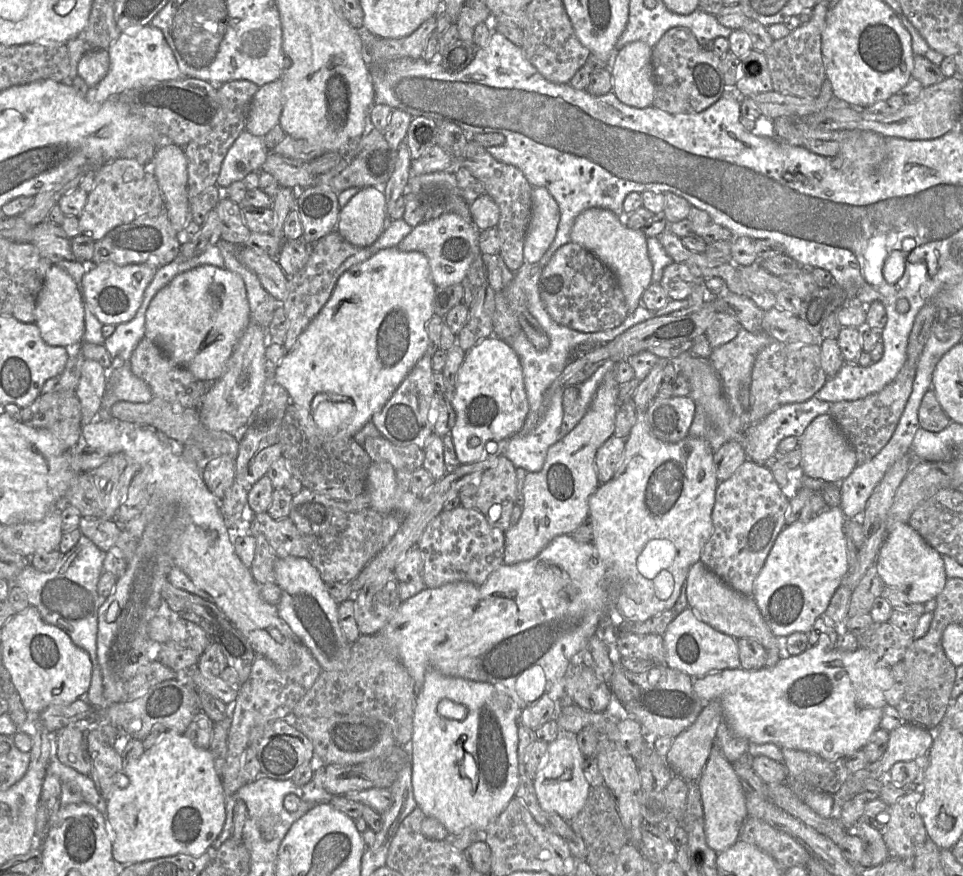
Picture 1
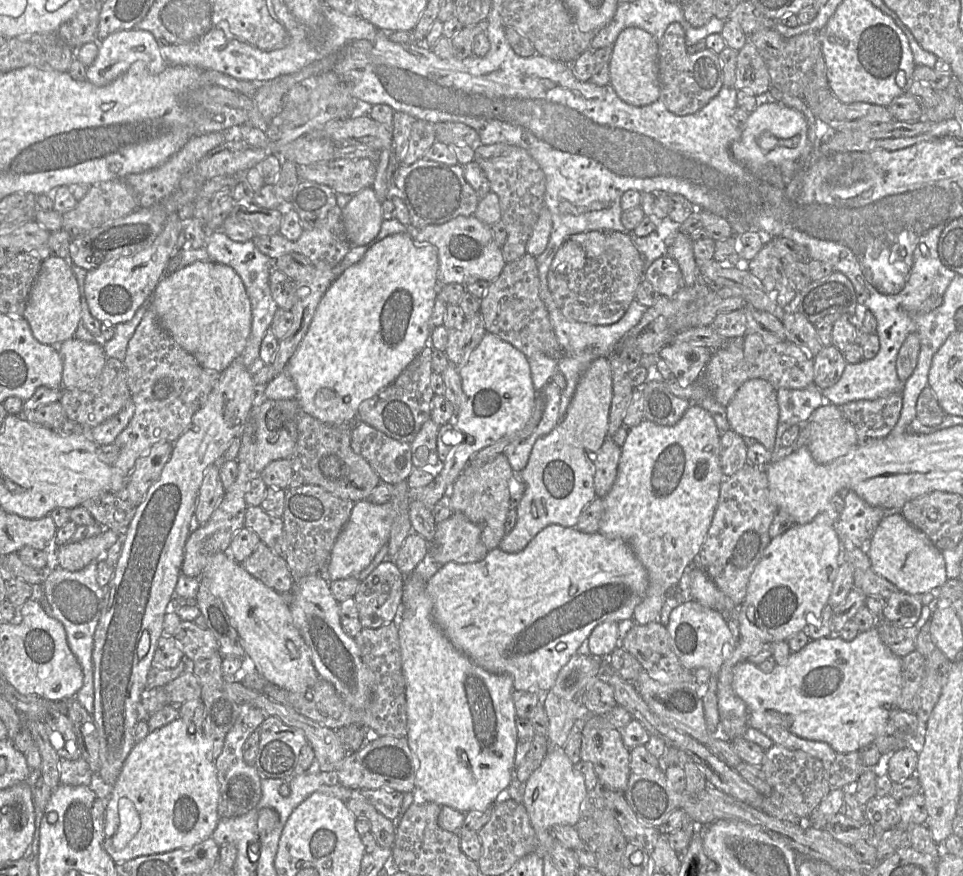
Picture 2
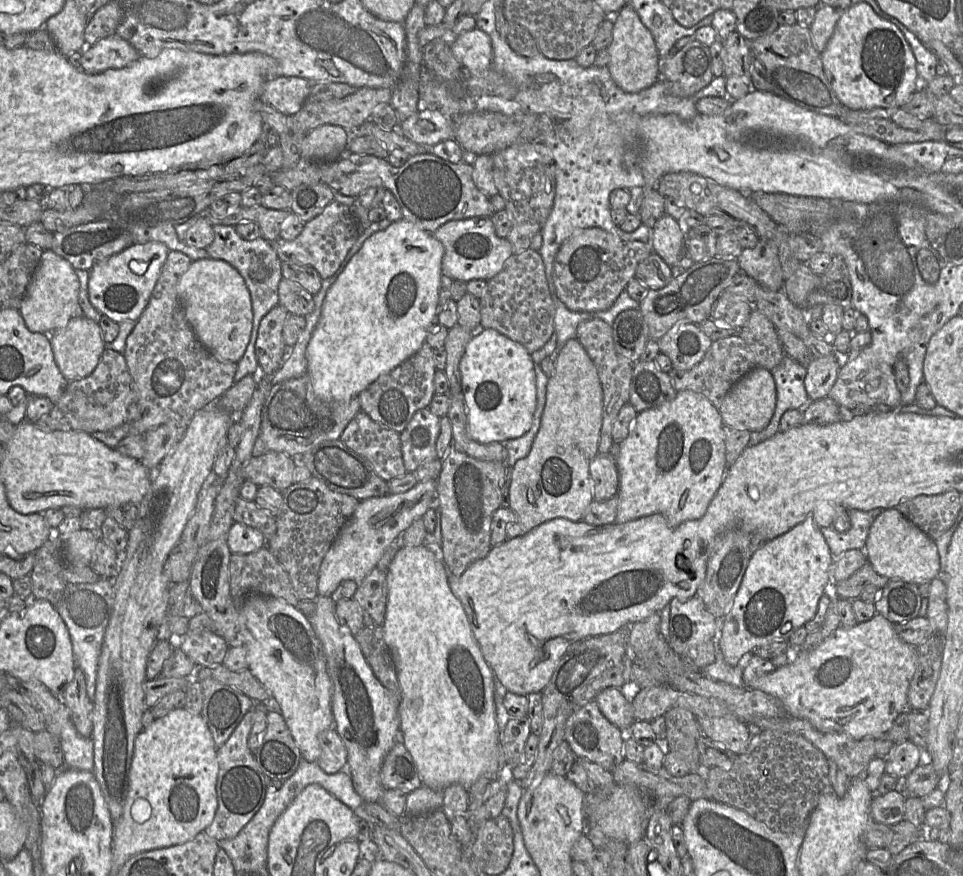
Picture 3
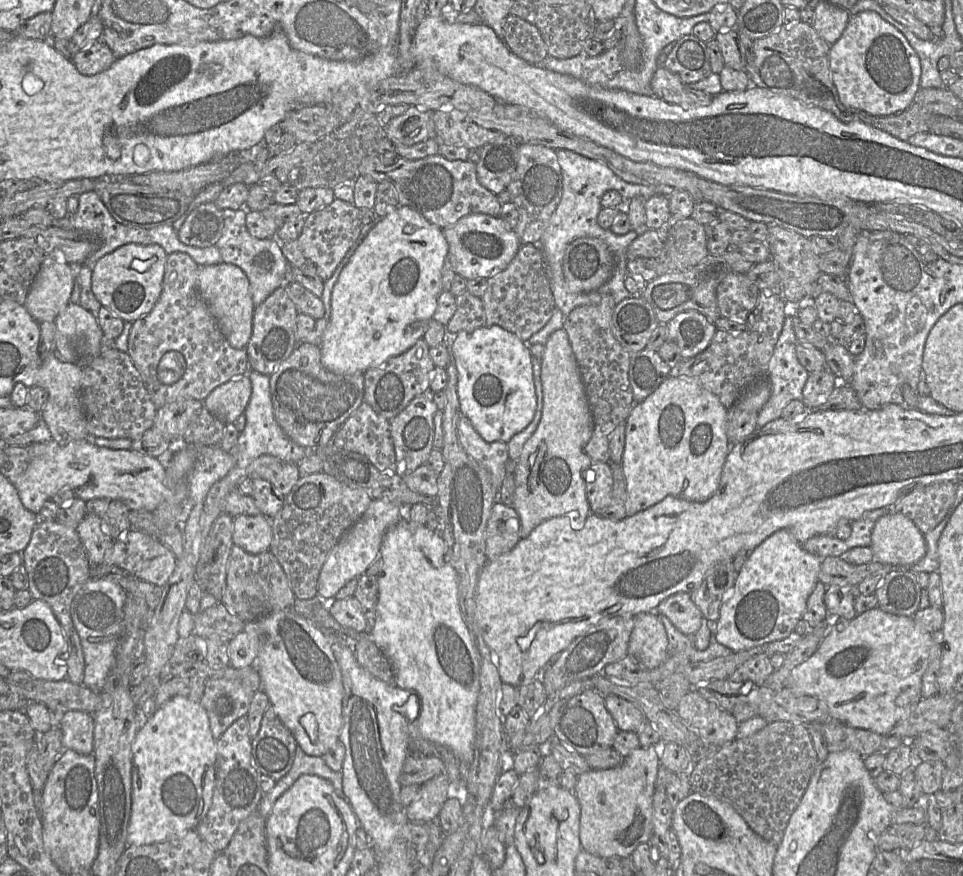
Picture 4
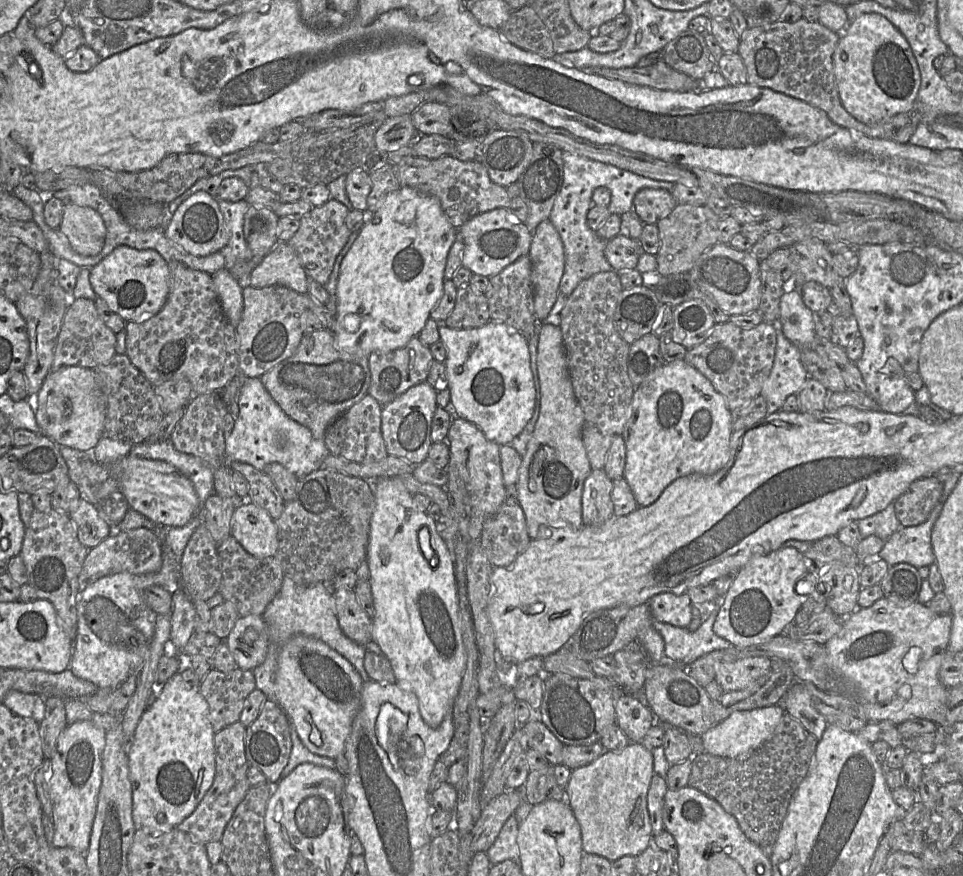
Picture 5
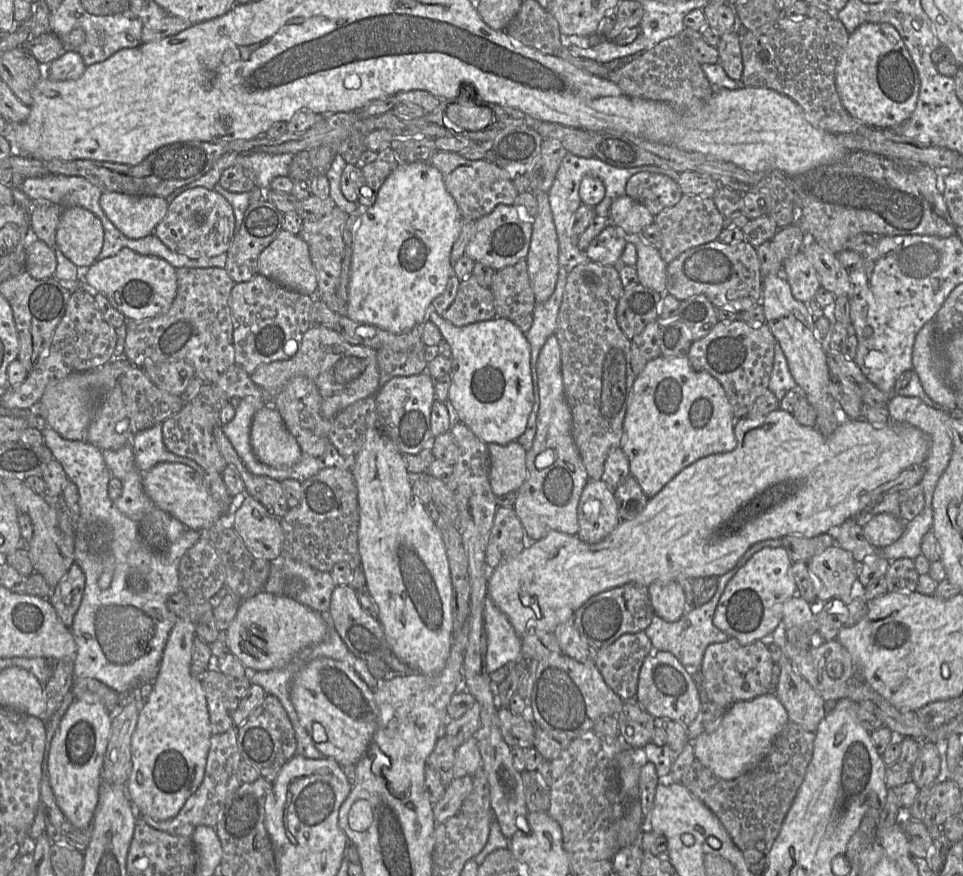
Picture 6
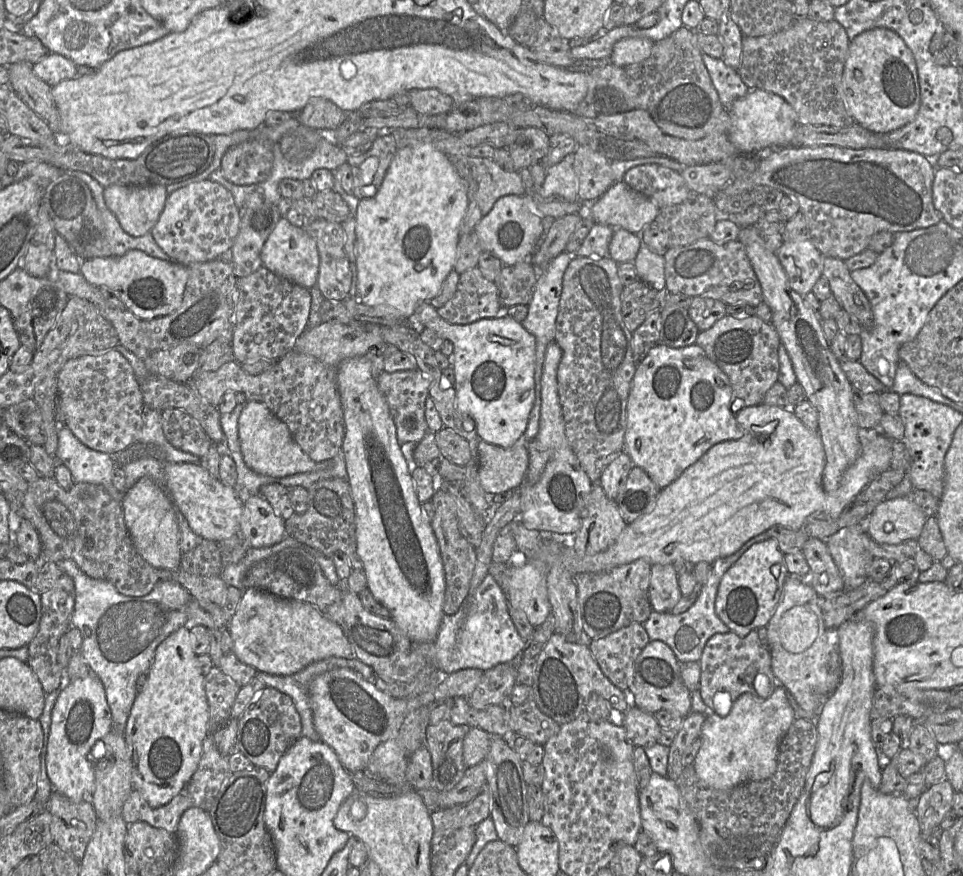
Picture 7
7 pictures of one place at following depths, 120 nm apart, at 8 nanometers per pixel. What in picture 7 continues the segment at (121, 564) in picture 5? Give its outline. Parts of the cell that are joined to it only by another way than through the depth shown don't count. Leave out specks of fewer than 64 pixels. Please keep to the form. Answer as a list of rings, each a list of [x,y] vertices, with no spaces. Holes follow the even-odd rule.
[[[62,574],[55,586],[49,591],[41,593],[40,598],[41,619],[36,635],[27,646],[27,664],[37,677],[43,691],[48,694],[58,689],[62,683],[62,669],[57,662],[57,649],[61,636],[72,627],[70,619],[75,604],[73,580],[68,575]]]

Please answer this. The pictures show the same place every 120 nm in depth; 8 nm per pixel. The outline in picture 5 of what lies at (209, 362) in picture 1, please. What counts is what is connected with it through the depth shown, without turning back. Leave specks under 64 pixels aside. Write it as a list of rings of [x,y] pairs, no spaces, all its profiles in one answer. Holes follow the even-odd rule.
[[[226,268],[214,273],[212,280],[223,312],[231,325],[236,328],[243,312],[243,287]]]

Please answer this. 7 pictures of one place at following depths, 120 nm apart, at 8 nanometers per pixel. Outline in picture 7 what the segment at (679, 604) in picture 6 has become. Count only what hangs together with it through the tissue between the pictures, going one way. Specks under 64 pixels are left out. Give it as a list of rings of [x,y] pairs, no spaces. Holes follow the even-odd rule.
[[[672,564],[651,566],[649,600],[658,613],[669,613],[682,597],[678,584],[678,574]]]

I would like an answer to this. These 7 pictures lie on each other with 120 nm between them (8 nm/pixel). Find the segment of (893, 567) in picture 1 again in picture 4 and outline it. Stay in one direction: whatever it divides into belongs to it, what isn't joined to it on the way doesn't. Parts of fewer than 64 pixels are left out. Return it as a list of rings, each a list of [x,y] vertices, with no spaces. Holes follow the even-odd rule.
[[[896,511],[877,520],[870,547],[873,561],[893,567],[910,567],[927,552],[924,534],[911,519]]]

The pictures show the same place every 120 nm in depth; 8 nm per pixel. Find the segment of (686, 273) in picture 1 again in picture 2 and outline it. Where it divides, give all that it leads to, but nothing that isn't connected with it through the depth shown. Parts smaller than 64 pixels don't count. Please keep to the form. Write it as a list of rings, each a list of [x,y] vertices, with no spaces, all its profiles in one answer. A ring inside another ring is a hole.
[[[669,256],[660,257],[651,263],[644,271],[643,280],[665,297],[673,296],[685,286],[678,264]]]

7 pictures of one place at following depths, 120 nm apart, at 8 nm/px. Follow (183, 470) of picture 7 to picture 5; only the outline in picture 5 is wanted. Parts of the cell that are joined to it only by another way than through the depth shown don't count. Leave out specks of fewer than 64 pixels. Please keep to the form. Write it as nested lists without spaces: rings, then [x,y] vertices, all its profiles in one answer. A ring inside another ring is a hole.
[[[126,455],[119,464],[122,478],[119,491],[131,509],[148,518],[153,524],[164,527],[181,527],[192,520],[200,503],[192,482],[174,466],[159,460]]]

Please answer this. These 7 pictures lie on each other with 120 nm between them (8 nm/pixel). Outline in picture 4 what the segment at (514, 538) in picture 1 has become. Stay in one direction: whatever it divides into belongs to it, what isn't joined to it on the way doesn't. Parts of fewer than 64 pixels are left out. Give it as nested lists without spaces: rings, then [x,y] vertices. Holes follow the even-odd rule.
[[[561,328],[554,331],[544,345],[541,359],[541,384],[543,406],[541,419],[533,435],[527,440],[516,462],[514,472],[515,492],[513,507],[520,520],[520,538],[526,538],[542,522],[559,516],[567,516],[573,527],[579,530],[590,515],[590,505],[586,495],[584,473],[592,461],[585,452],[593,433],[593,419],[585,388],[577,365],[568,334]]]

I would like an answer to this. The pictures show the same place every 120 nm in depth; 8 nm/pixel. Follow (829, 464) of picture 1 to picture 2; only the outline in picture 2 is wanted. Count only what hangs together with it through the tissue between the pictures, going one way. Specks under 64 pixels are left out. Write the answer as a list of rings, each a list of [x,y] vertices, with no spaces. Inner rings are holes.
[[[834,404],[818,407],[807,422],[810,426],[808,449],[818,464],[829,464],[858,446],[853,425]]]

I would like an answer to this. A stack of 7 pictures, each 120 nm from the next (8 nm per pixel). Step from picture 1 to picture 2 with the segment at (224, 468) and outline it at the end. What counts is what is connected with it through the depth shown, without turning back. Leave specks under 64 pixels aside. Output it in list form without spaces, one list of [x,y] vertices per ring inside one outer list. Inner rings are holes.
[[[215,463],[207,468],[199,488],[194,512],[195,523],[199,526],[208,522],[226,491],[220,479],[219,465]]]

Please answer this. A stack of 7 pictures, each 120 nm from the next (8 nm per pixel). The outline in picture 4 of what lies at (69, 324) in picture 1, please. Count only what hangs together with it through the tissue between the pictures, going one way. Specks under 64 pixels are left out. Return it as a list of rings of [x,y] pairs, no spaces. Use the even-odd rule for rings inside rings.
[[[54,250],[44,257],[23,304],[38,323],[55,321],[58,314],[70,302],[74,270],[60,256],[63,257],[62,252]]]

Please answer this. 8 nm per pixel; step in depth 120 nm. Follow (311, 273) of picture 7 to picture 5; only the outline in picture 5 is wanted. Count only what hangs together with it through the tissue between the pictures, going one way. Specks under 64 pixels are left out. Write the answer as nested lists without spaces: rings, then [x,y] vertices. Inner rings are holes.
[[[278,242],[252,271],[249,285],[255,288],[285,286],[308,293],[308,277],[296,252],[287,242]]]

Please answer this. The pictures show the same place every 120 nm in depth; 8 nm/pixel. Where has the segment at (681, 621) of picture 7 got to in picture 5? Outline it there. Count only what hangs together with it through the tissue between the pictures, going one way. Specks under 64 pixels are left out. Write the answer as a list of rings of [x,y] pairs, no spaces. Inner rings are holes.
[[[725,595],[717,597],[710,616],[692,632],[671,624],[654,620],[653,627],[661,634],[665,643],[665,660],[689,666],[698,658],[716,650],[735,647],[731,642],[719,637],[713,630],[713,624],[724,602]]]

